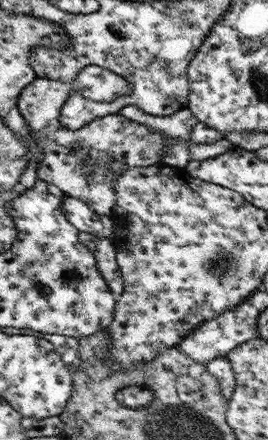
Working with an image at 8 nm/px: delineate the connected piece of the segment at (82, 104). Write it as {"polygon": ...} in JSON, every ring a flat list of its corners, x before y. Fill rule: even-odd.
{"polygon":[[73,93,62,109,60,120,66,129,77,130,97,117,104,117,110,113,118,114,124,102,126,101,113,105,100,105,100,103,86,98,85,95]]}

